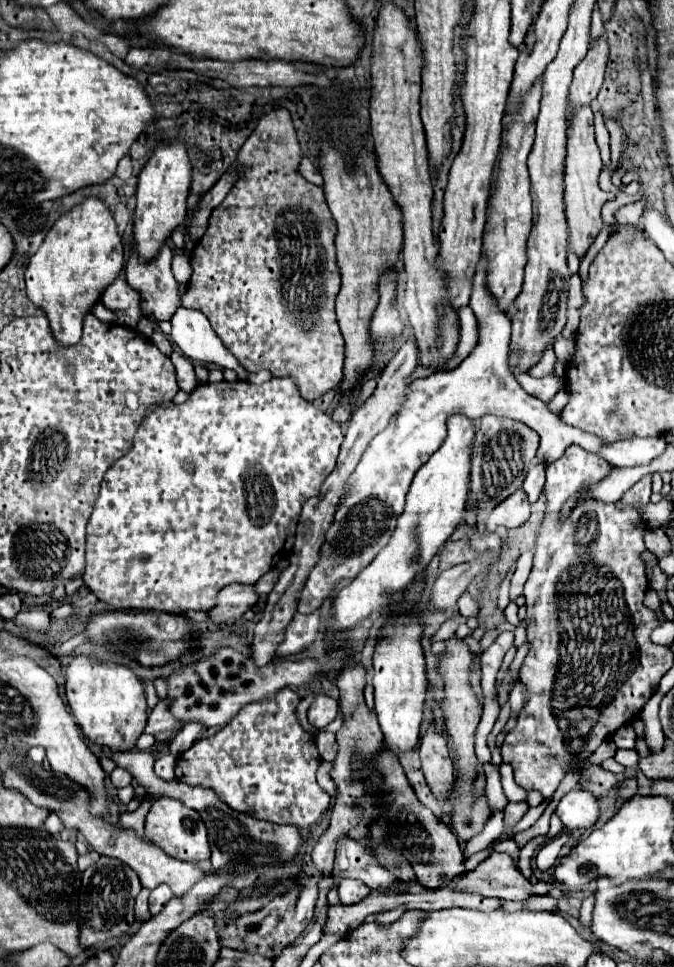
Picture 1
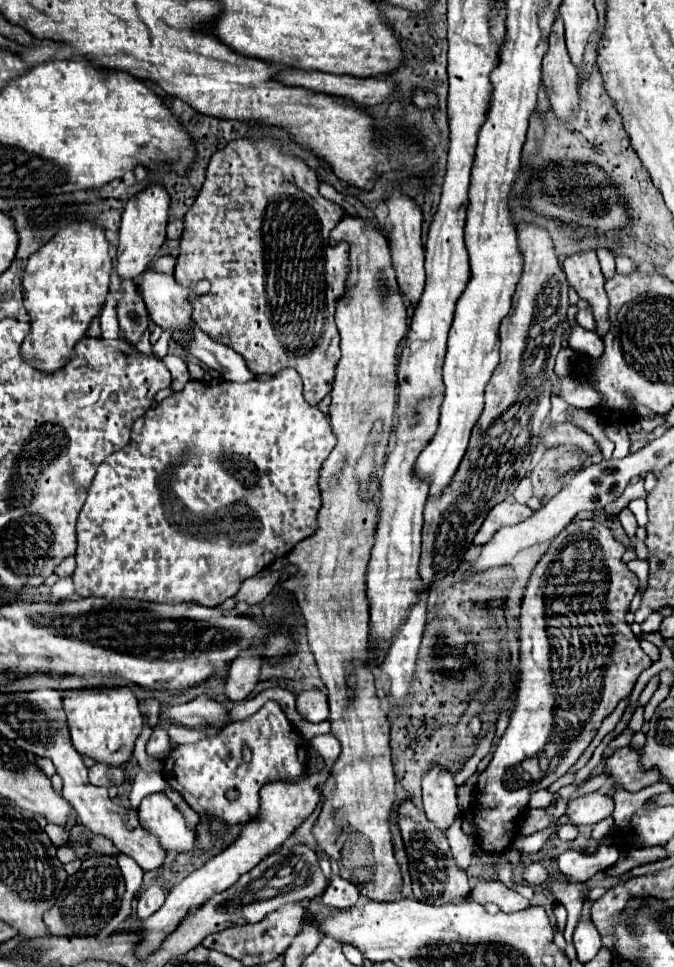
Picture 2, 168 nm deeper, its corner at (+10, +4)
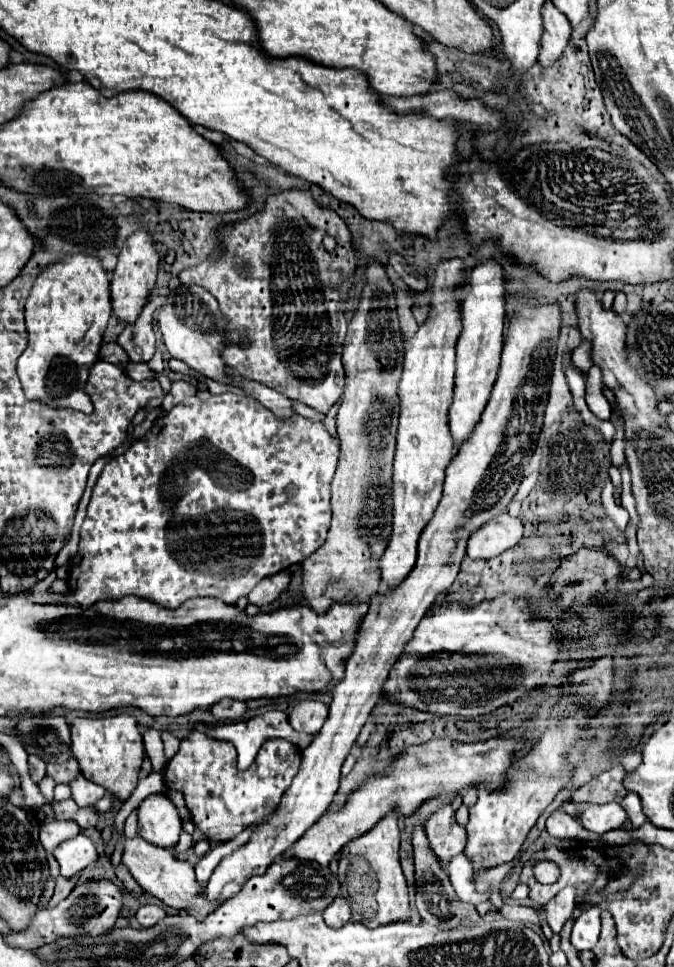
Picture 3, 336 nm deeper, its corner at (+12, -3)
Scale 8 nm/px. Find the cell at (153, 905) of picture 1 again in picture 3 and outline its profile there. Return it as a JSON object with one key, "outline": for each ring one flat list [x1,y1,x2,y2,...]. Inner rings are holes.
{"outline":[[143,904,139,910,137,910,137,914,135,914,135,918,137,918,137,922,141,924,141,926,145,926,145,928,149,928,149,926,155,926,159,920,163,920,167,914,165,914,165,910,161,908,161,906,157,906,157,904]]}

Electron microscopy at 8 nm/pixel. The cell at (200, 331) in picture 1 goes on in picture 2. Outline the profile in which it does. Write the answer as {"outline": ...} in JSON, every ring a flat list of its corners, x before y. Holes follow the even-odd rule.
{"outline":[[193,325,193,341,185,347,185,351,189,351,193,357,201,359,201,363,207,365,209,369,219,371,227,381,247,383,247,381,255,379,255,375,247,369,245,359,239,353,235,353,227,345,213,341,197,325]]}

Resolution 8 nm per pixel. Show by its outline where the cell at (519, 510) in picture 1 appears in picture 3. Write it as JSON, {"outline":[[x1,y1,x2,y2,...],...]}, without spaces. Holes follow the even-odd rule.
{"outline":[[503,512,497,518,491,518,489,524,481,526,481,530,477,530,473,538,469,538,467,554,471,560,489,560,515,546,521,540,521,536,523,522]]}

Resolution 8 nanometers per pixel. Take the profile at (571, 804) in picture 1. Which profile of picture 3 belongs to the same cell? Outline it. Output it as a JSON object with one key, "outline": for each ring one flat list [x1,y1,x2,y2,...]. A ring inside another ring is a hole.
{"outline":[[589,804,581,814,583,828,603,834,615,828,621,828,627,822,627,814,619,804]]}

